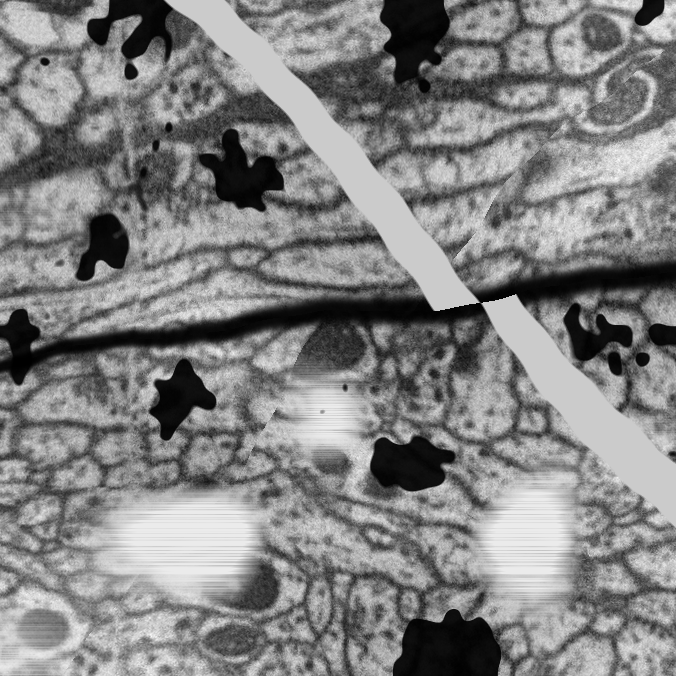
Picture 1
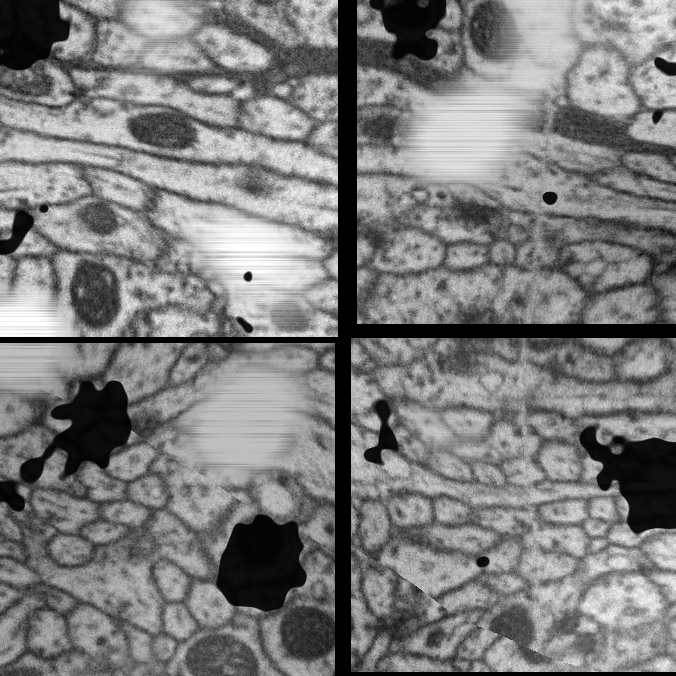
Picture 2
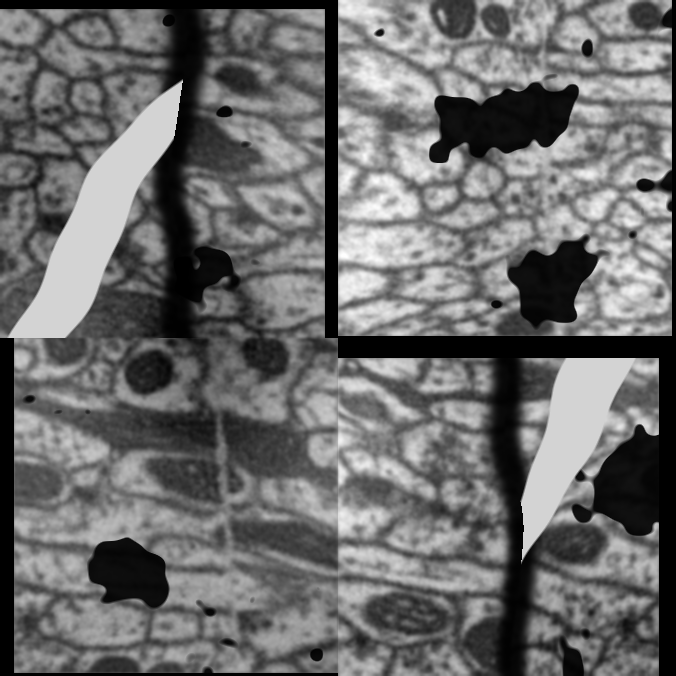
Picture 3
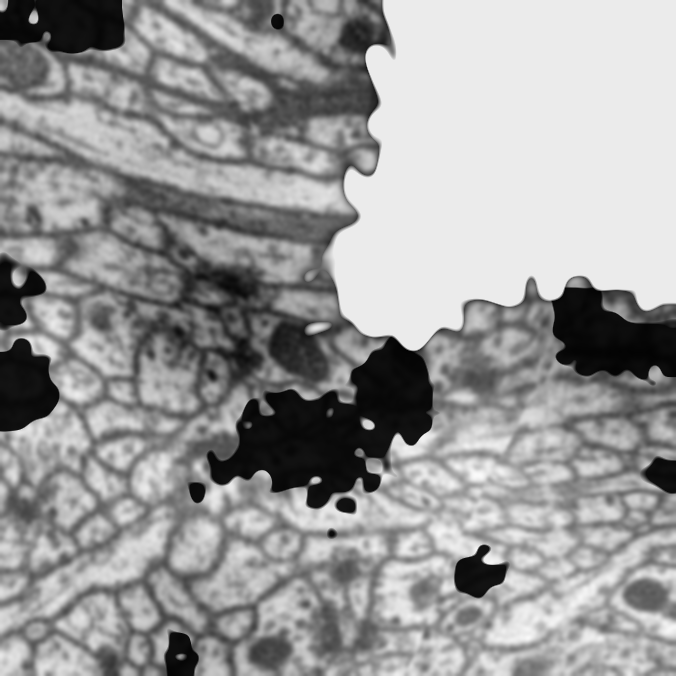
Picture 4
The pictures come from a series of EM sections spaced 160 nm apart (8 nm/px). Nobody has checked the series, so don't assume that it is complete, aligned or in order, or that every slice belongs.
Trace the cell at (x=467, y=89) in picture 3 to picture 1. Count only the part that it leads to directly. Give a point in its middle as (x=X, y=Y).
(x=166, y=445)

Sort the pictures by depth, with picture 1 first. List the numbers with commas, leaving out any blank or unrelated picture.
1, 4, 2, 3

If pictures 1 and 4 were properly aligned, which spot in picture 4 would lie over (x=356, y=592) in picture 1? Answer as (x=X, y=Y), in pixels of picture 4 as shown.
(x=313, y=606)

